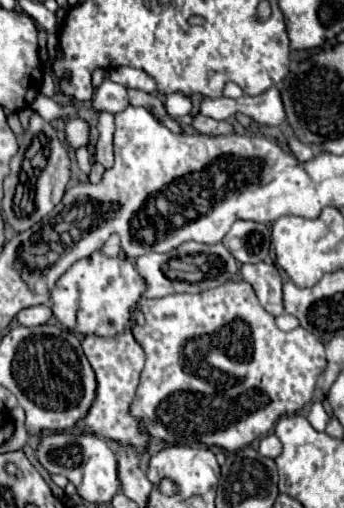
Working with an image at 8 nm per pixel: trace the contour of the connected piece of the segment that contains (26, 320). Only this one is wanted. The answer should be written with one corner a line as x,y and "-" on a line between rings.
35,305
29,309
23,309
17,315
17,321
21,325
45,325
53,317
53,311
49,305

